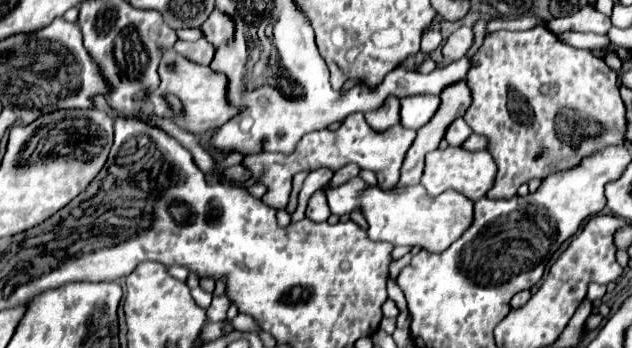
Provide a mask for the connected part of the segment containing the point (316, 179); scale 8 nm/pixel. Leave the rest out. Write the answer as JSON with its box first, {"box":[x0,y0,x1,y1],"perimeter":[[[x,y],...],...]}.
{"box":[291,168,333,222],"perimeter":[[[320,168],[310,172],[303,183],[298,196],[298,205],[291,214],[291,222],[297,222],[305,217],[308,201],[314,191],[324,186],[333,176],[333,172],[326,168]]]}

